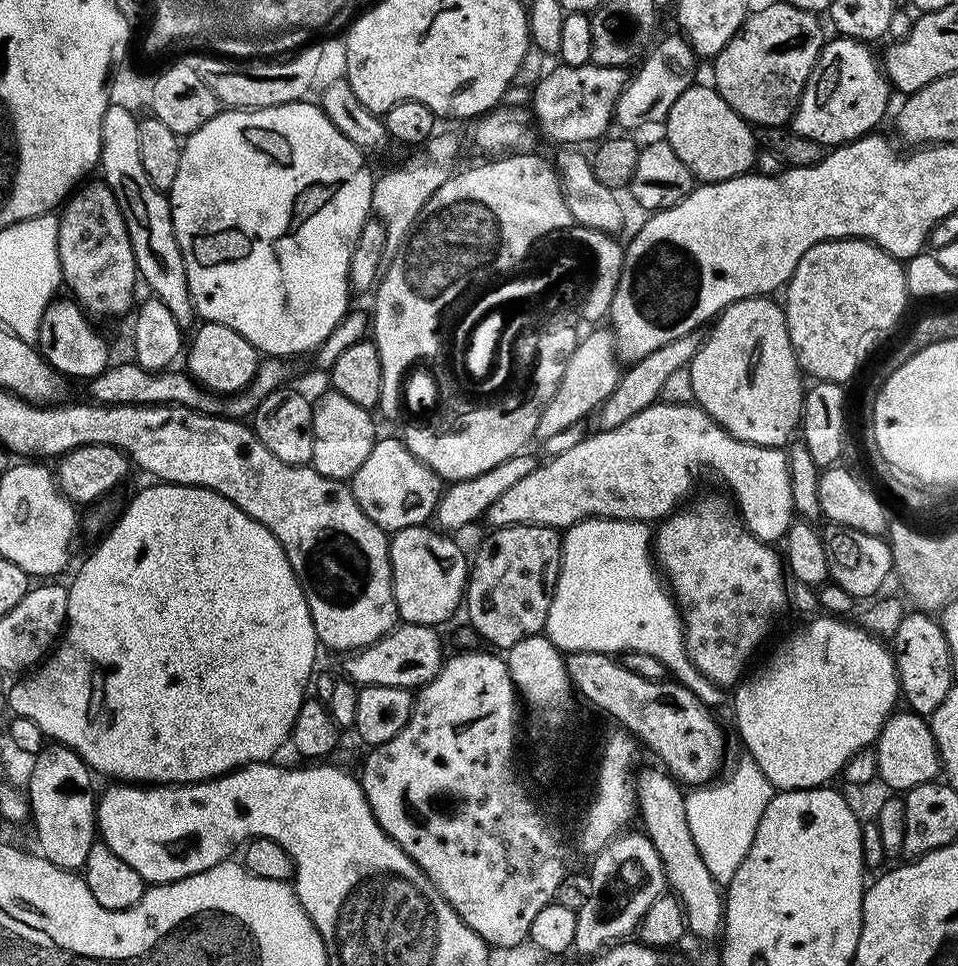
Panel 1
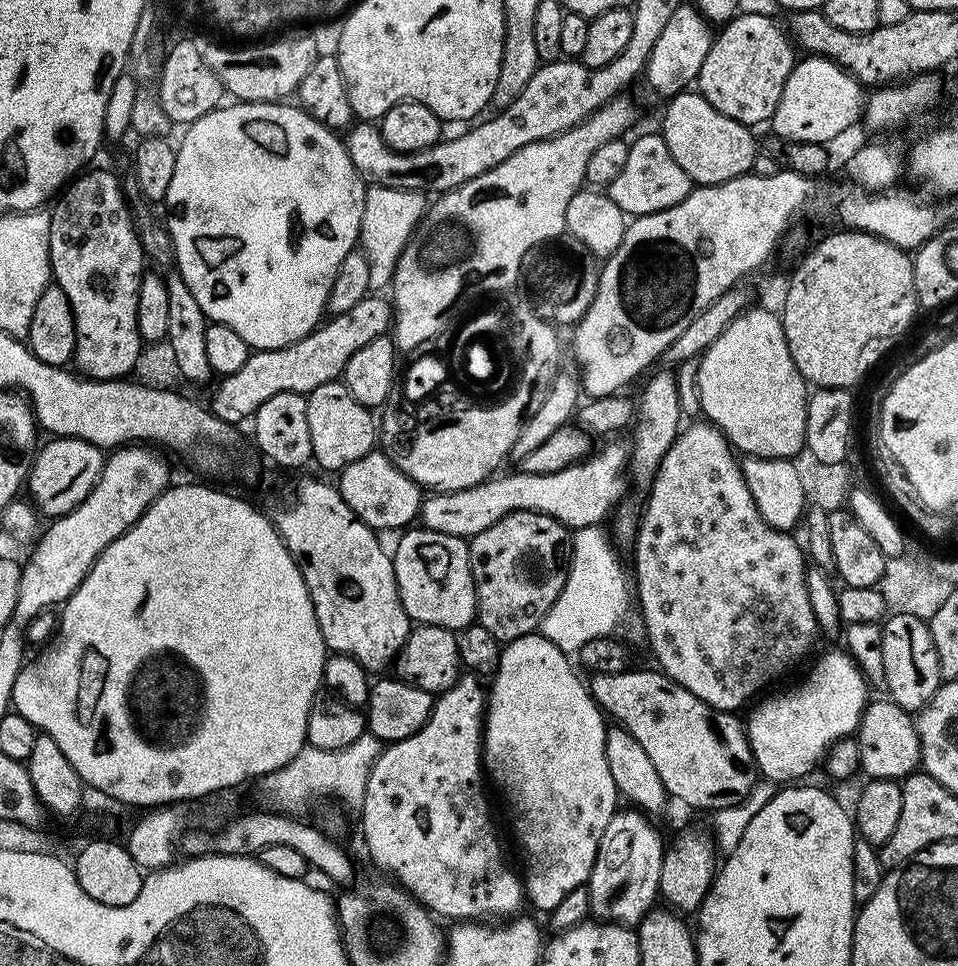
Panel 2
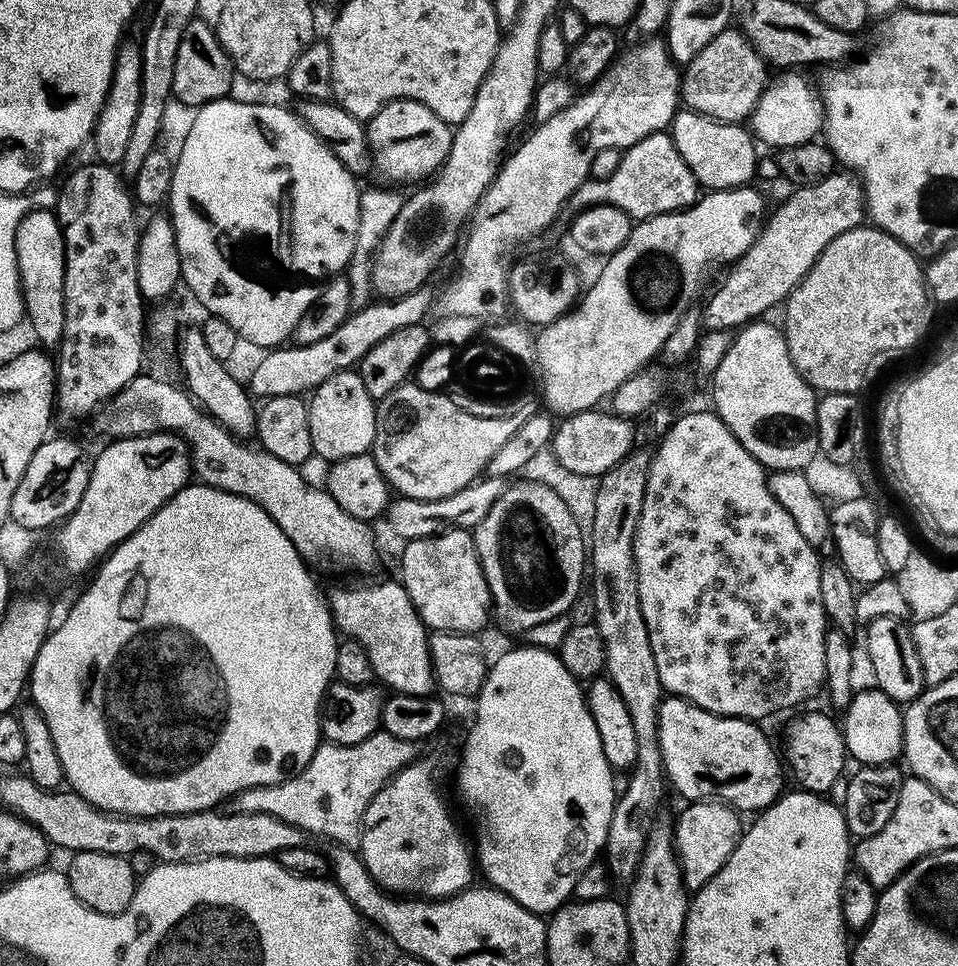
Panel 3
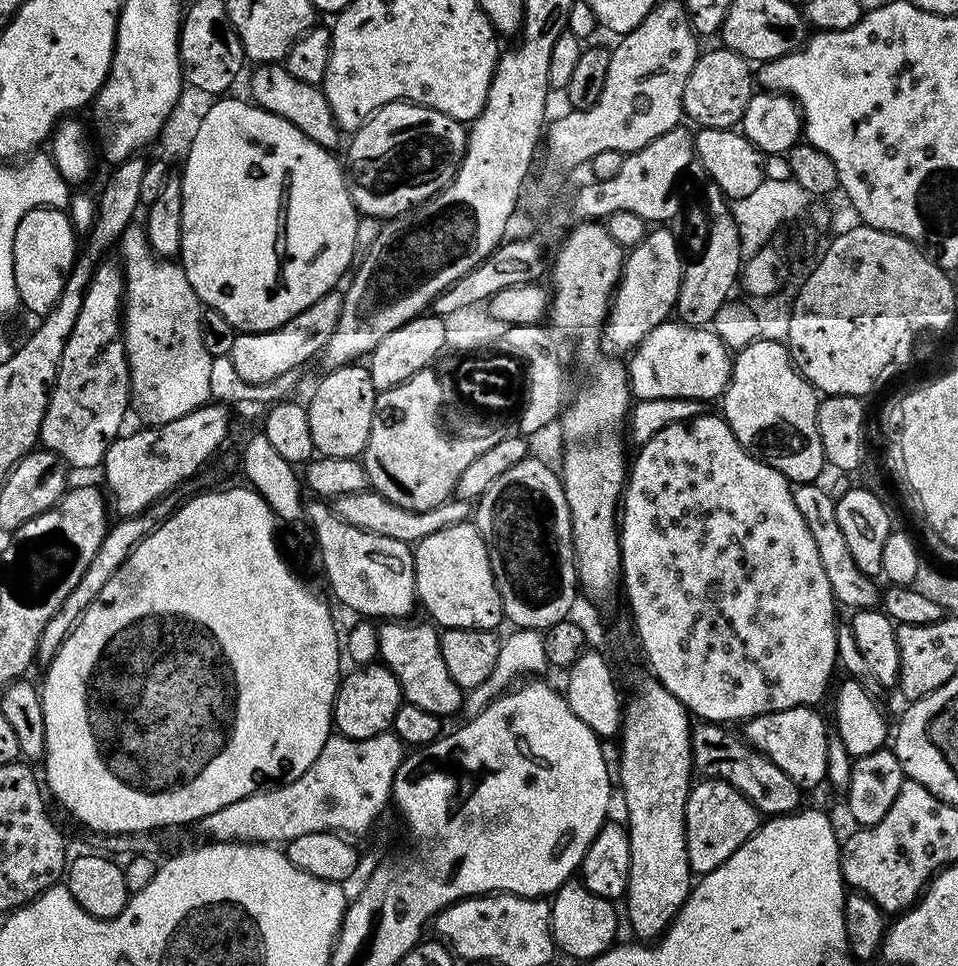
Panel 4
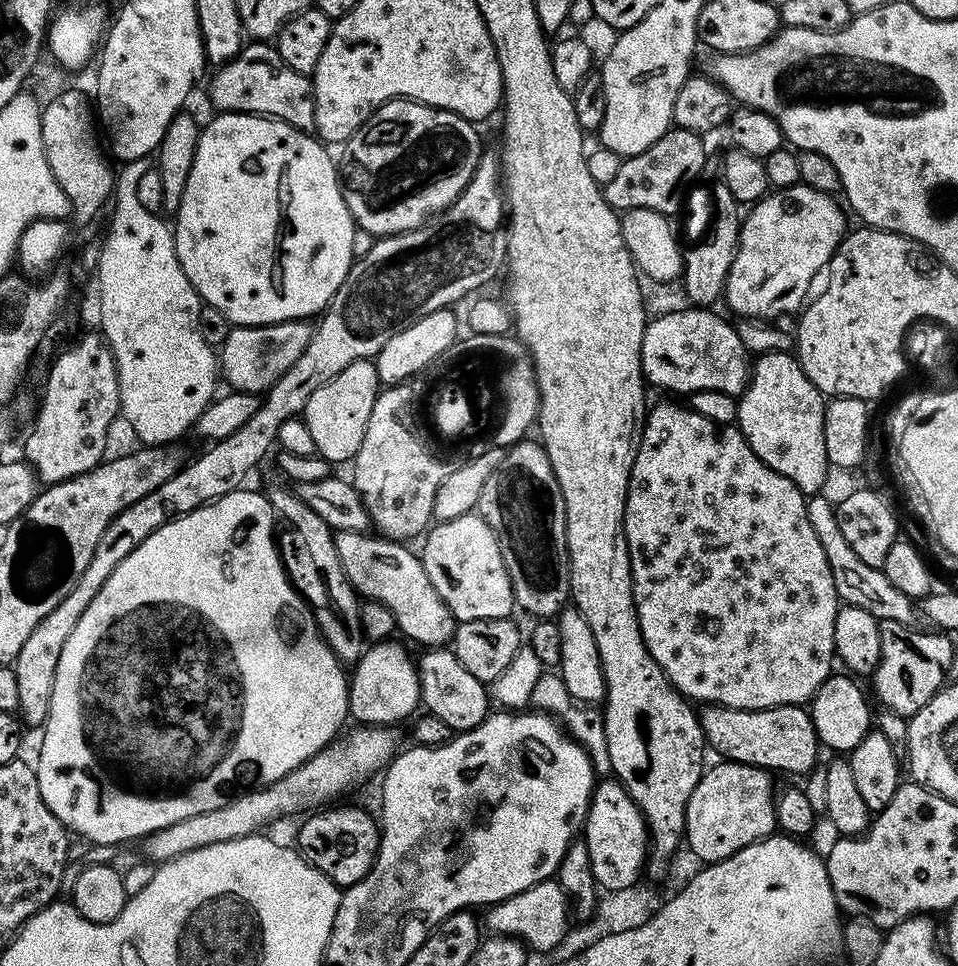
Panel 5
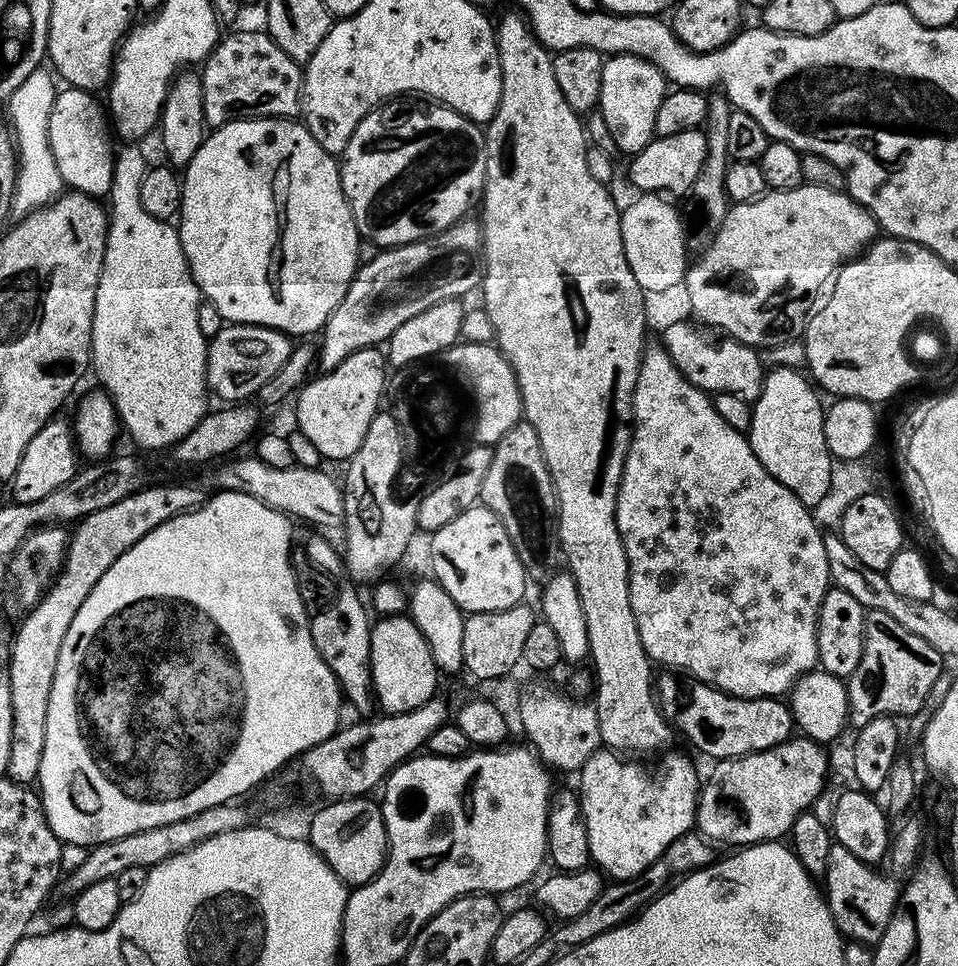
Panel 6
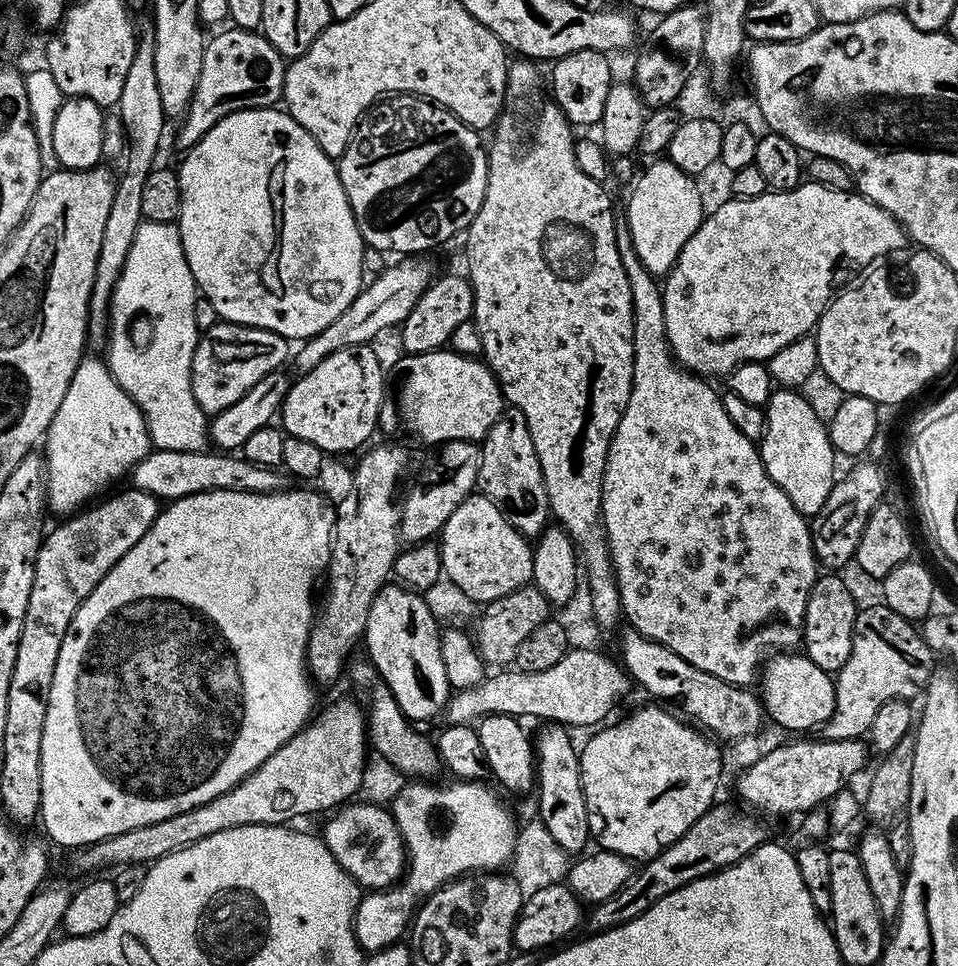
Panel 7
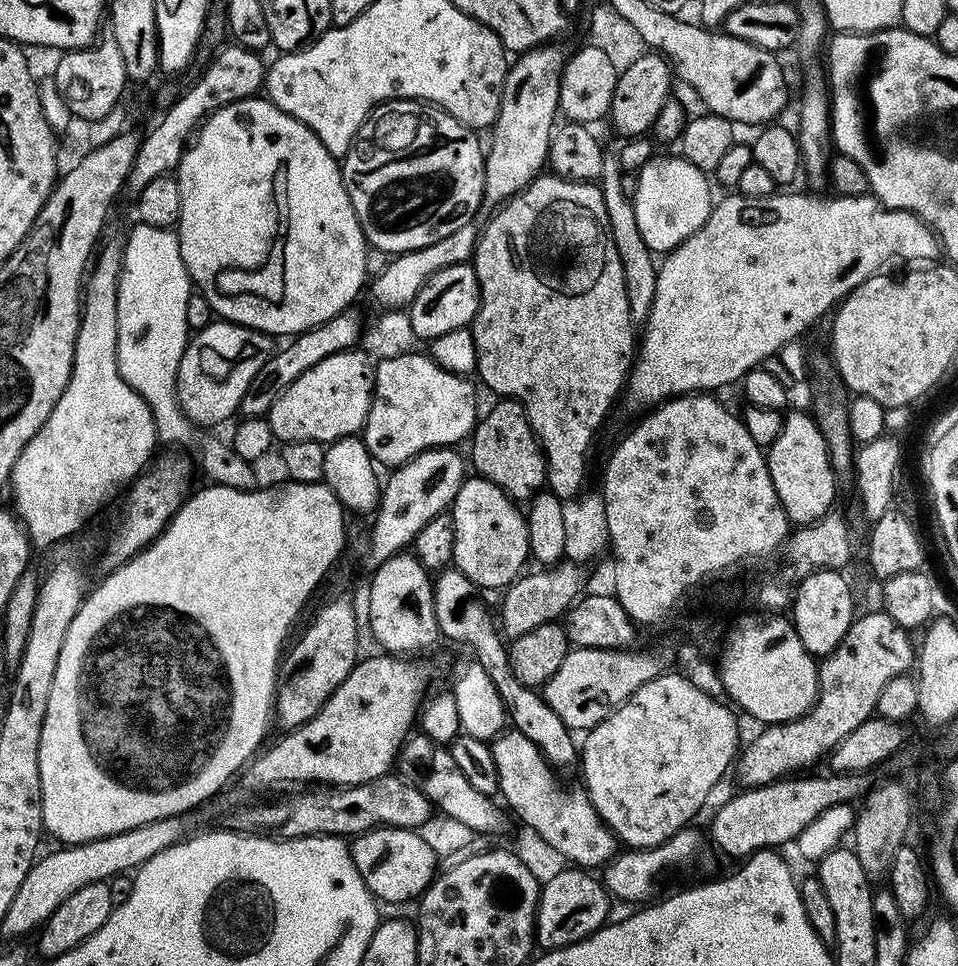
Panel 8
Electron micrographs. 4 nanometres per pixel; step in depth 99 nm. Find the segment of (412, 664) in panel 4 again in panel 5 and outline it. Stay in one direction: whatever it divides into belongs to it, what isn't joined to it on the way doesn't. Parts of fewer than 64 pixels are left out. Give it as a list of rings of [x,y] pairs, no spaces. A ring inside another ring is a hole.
[[[445,646],[443,648],[430,648],[424,651],[421,651],[421,656],[418,656],[418,671],[420,673],[420,698],[423,704],[423,707],[426,709],[427,715],[437,716],[442,718],[442,722],[446,722],[446,726],[452,728],[453,733],[459,734],[461,732],[469,732],[474,726],[478,726],[484,720],[487,720],[490,715],[490,692],[489,689],[482,683],[478,678],[474,678],[474,674],[470,674],[470,670],[466,670],[466,666],[462,666],[462,662],[458,662],[456,653],[452,651],[451,647]]]

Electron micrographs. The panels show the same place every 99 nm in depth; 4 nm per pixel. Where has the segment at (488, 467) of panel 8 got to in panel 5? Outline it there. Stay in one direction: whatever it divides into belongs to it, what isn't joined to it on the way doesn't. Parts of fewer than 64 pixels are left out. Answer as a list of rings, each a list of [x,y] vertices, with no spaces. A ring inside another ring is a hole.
[[[525,438],[519,440],[517,444],[512,445],[511,448],[505,451],[502,462],[498,462],[498,470],[494,470],[494,474],[490,474],[490,478],[486,478],[486,486],[482,486],[478,514],[488,523],[490,530],[494,530],[494,534],[500,543],[502,562],[506,566],[506,574],[510,574],[512,593],[516,599],[515,607],[519,611],[521,608],[522,611],[529,612],[532,618],[552,618],[563,612],[572,594],[572,587],[570,586],[570,566],[568,565],[568,547],[566,546],[566,506],[562,498],[562,490],[554,478],[554,470],[550,466],[550,458],[546,454],[543,444],[537,442],[535,439]]]

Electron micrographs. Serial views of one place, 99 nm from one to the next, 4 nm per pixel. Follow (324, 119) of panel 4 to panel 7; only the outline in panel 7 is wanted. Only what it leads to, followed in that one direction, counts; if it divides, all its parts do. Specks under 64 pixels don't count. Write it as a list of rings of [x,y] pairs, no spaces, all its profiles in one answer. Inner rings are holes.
[[[228,26],[225,32],[209,39],[204,45],[202,54],[202,74],[198,74],[198,86],[194,86],[194,94],[187,112],[179,121],[180,129],[176,132],[176,140],[184,150],[192,148],[222,118],[247,108],[274,108],[284,99],[285,57],[259,31],[250,28]]]

